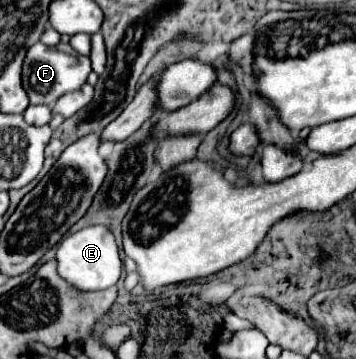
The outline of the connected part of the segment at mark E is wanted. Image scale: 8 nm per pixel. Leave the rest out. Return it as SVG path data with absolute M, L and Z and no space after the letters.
M103 225L85 227L81 231L65 237L57 249L55 261L57 261L59 277L67 285L71 285L79 291L101 291L101 289L113 287L121 275L121 259L119 259L117 243L113 239L111 231L105 229Z

